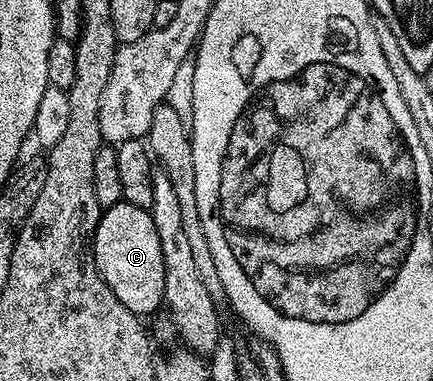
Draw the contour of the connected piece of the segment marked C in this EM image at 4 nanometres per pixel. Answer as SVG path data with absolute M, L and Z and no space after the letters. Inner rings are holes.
M126 202L106 209L100 215L93 247L95 265L103 281L135 316L147 318L150 312L161 308L165 294L165 258L161 256L161 238L157 238L157 226L153 226L148 209Z

